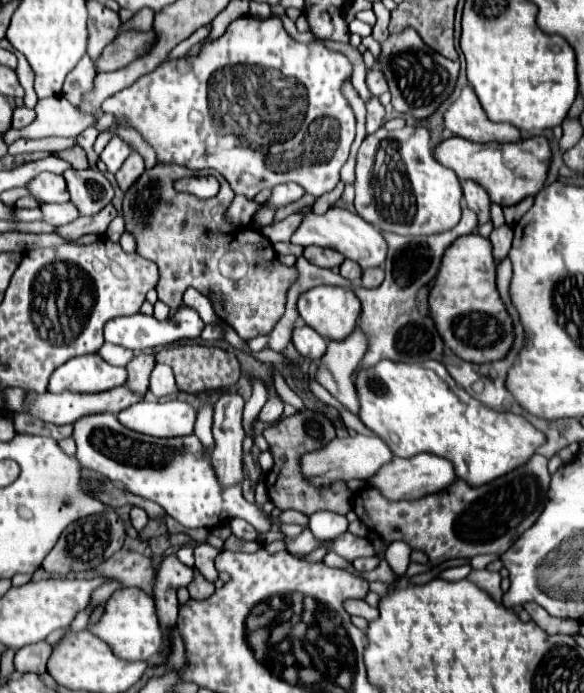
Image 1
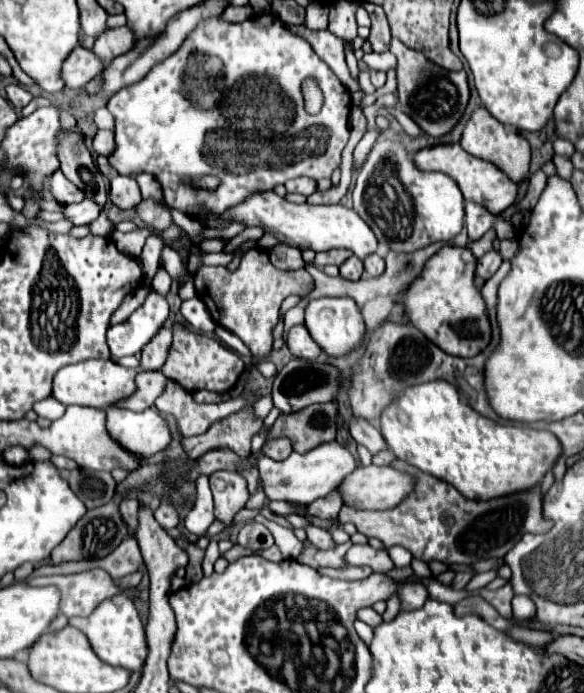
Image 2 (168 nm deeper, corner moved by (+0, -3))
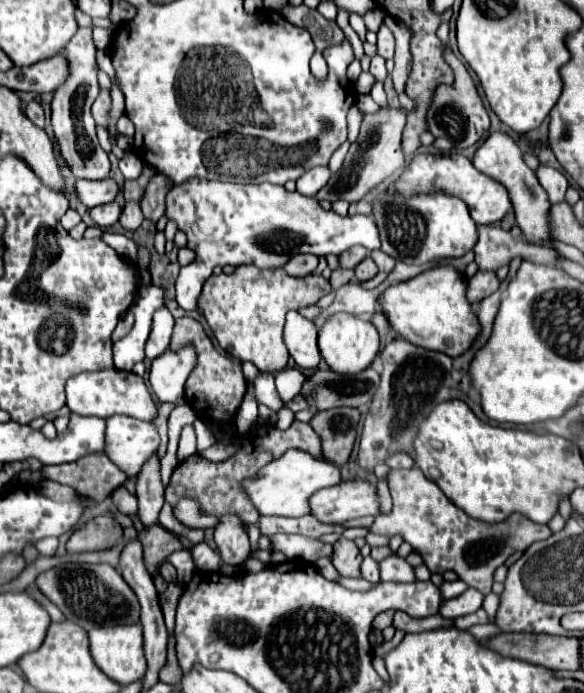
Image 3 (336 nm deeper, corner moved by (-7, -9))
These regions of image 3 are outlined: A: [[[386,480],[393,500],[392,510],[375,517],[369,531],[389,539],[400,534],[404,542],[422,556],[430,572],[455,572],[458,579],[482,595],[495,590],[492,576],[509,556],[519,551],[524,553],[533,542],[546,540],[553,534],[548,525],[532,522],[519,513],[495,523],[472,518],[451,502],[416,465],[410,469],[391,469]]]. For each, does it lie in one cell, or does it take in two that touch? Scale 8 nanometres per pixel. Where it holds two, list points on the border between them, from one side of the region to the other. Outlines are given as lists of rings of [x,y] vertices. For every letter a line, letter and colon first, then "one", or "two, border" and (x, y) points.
A: one

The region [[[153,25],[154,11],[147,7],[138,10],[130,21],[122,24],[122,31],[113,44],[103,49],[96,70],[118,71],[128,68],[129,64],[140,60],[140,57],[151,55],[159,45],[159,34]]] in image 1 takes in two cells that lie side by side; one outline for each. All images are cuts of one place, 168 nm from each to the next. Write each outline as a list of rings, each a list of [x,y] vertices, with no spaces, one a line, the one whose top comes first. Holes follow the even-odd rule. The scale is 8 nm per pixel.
[[[143,7],[133,15],[130,21],[122,24],[122,30],[136,29],[136,30],[151,30],[154,25],[154,11],[152,9]]]
[[[122,30],[113,44],[103,49],[103,54],[96,63],[98,72],[118,71],[128,68],[129,64],[140,57],[151,55],[159,45],[159,34],[151,30]]]

